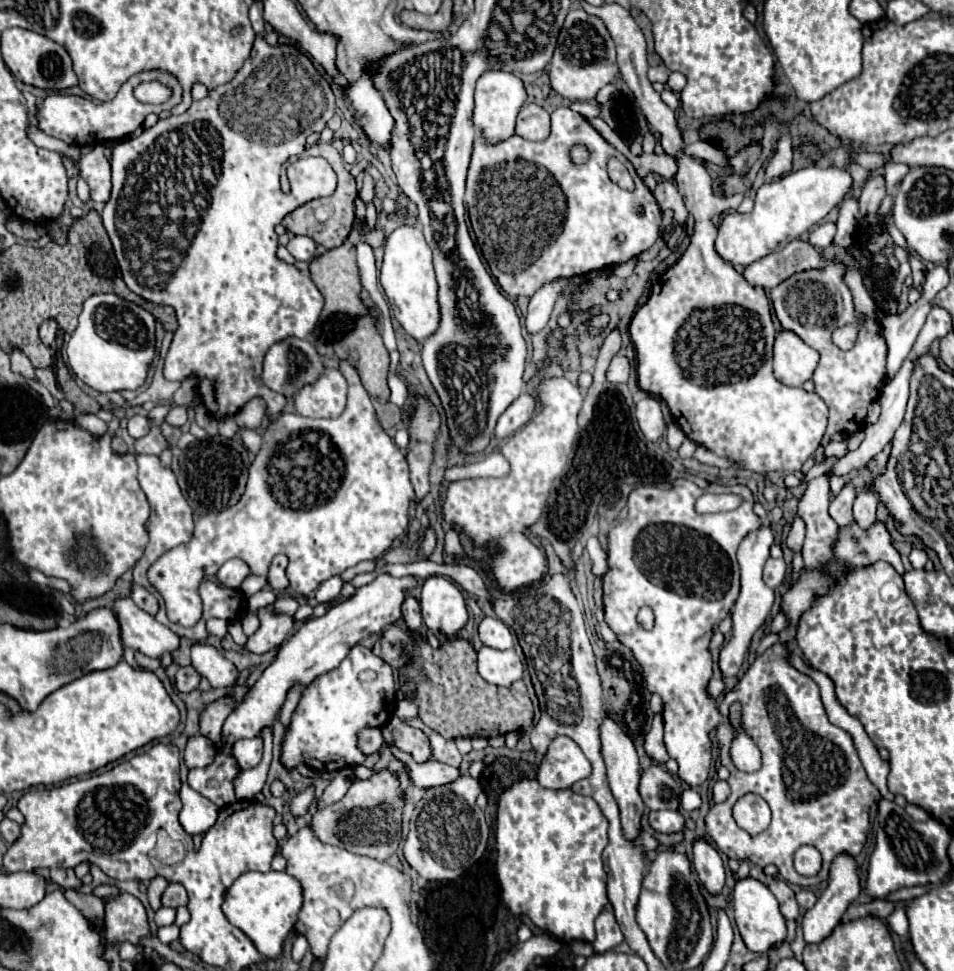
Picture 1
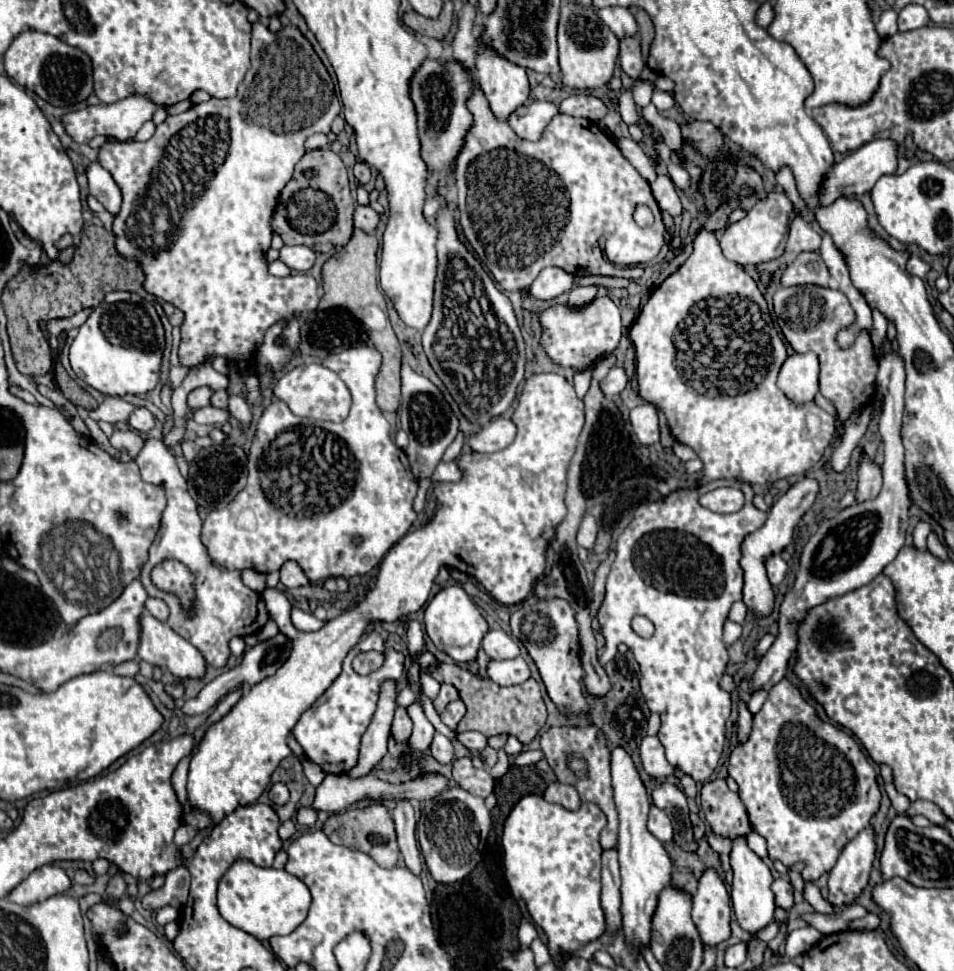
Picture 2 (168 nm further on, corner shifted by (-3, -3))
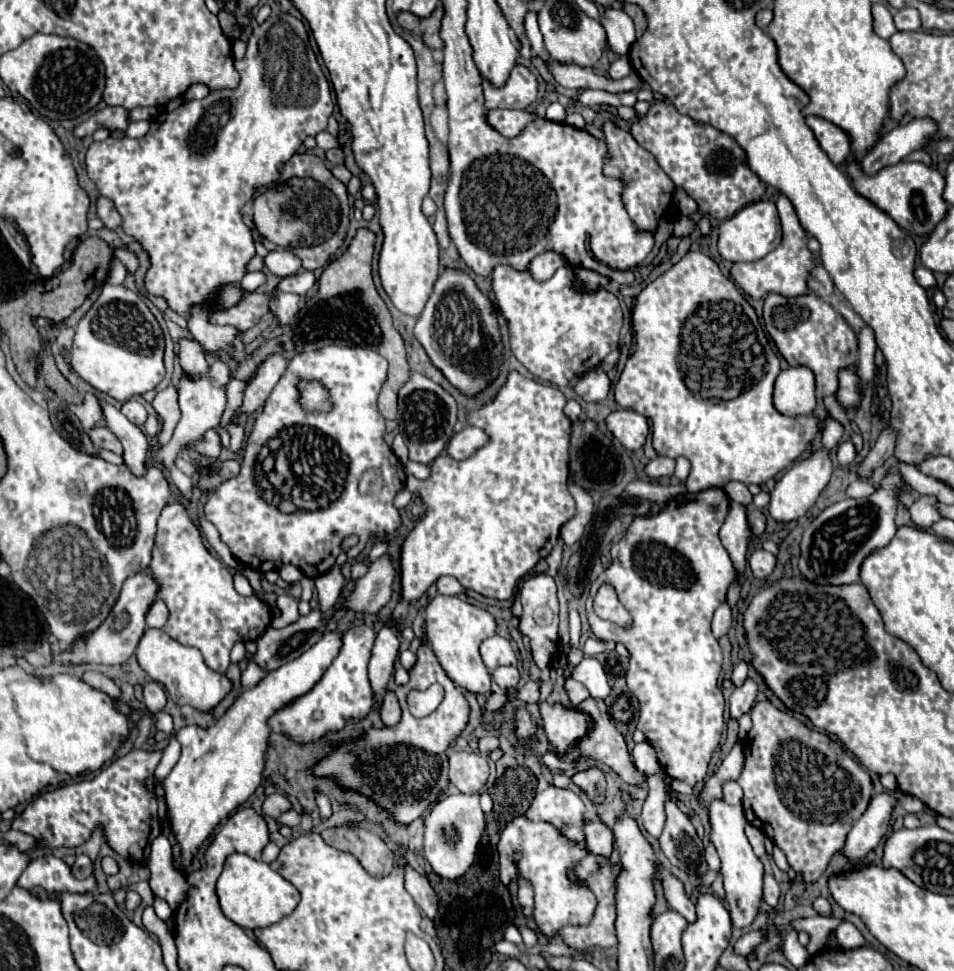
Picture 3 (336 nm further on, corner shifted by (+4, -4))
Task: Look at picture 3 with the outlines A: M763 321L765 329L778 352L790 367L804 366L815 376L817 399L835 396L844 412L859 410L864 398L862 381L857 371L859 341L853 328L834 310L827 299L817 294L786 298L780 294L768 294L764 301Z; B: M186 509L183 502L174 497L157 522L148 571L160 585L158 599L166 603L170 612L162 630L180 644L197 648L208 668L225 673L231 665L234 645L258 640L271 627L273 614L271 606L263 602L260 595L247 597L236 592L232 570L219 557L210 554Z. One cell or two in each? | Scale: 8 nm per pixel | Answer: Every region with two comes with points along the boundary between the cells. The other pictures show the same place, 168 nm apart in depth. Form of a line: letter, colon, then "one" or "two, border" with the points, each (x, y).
A: two, border (855, 364), (842, 368), (837, 372), (838, 385), (835, 395)
B: one

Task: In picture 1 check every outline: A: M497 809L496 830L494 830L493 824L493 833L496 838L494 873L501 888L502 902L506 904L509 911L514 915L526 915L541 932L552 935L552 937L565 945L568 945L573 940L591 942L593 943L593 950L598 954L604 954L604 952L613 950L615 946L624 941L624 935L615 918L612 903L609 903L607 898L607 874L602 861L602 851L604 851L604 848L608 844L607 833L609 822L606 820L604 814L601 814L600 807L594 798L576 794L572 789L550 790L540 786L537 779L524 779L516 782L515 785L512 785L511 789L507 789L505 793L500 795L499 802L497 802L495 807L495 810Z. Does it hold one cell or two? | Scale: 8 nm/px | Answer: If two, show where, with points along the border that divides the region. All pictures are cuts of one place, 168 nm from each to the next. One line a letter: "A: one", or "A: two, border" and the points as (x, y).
A: two, border (608, 903), (601, 908), (595, 917), (593, 942)

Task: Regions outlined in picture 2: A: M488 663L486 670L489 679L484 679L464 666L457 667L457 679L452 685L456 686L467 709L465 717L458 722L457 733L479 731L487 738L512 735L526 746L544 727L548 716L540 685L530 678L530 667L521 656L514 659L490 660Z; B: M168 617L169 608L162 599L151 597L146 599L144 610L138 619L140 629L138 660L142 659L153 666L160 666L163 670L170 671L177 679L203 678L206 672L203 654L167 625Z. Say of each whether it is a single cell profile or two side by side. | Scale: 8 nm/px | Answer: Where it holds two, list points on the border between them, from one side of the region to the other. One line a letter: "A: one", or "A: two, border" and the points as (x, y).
A: two, border (530, 678), (518, 684), (508, 686), (500, 686), (489, 679)
B: two, border (144, 610), (146, 609), (153, 616), (165, 622)

